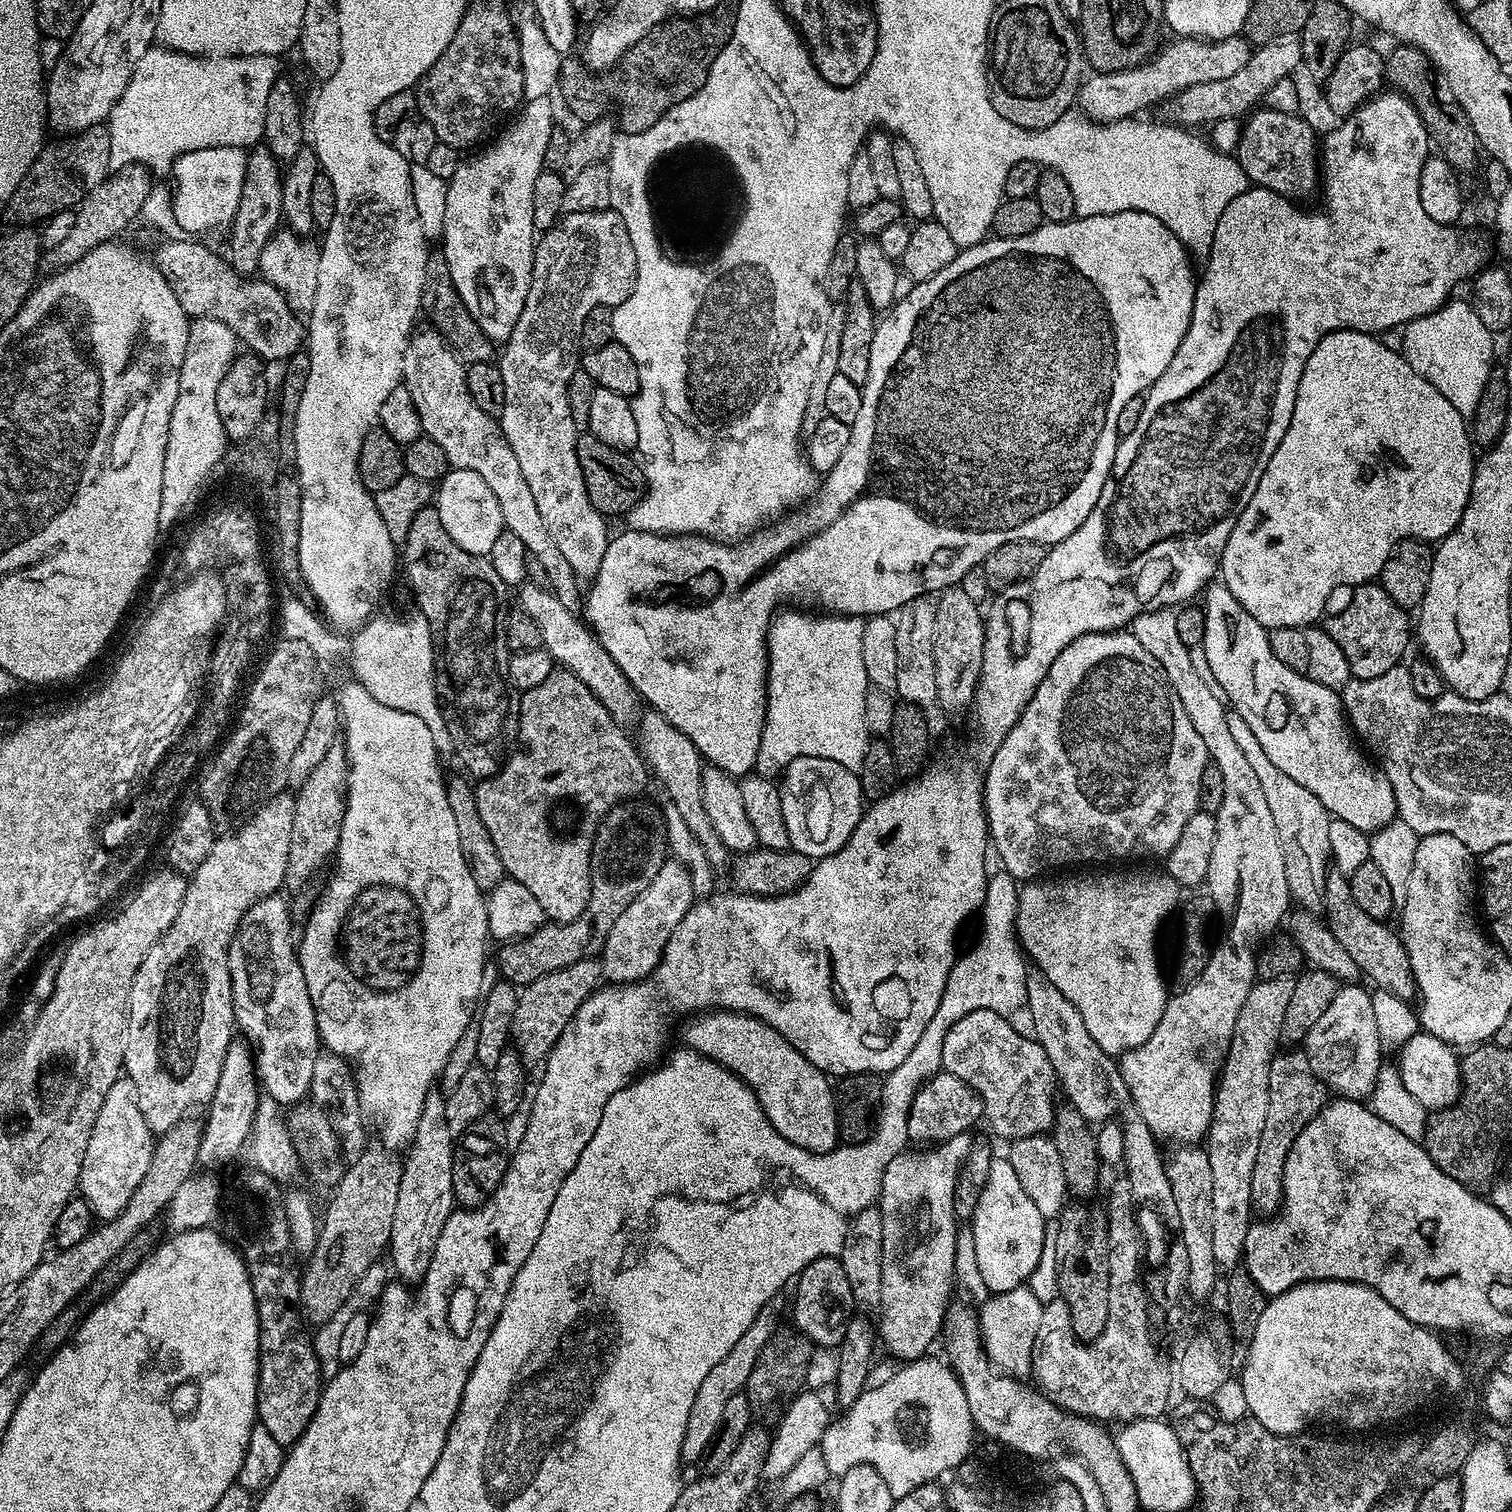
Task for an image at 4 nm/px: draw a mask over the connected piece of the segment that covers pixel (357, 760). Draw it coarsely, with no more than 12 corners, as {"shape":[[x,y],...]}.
{"shape":[[350,680],[337,864],[299,933],[390,1150],[486,988],[430,726]]}

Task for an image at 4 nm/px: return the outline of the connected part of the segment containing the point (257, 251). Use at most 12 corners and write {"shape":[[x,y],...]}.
{"shape":[[247,153],[226,259],[248,278],[282,224],[281,161]]}

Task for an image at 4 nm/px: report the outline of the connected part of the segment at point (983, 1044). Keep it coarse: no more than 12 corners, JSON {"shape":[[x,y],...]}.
{"shape":[[976,1010],[941,1062],[1004,1142],[1051,1133],[1058,1081],[1007,1015]]}

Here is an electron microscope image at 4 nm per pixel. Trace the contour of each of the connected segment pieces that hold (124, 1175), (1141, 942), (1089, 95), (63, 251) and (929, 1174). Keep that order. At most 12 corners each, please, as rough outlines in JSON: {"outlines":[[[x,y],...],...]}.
{"outlines":[[[134,1082],[110,1086],[82,1154],[79,1195],[97,1221],[130,1202],[154,1133]],[[1167,871],[1019,889],[1027,959],[1113,1058],[1154,1034],[1170,991]],[[1240,34],[1176,38],[1150,62],[1089,75],[1079,111],[1135,117],[1246,66]],[[145,165],[113,171],[76,205],[45,277],[109,244],[154,185]],[[963,1132],[886,1166],[878,1336],[914,1361],[953,1299]]]}

